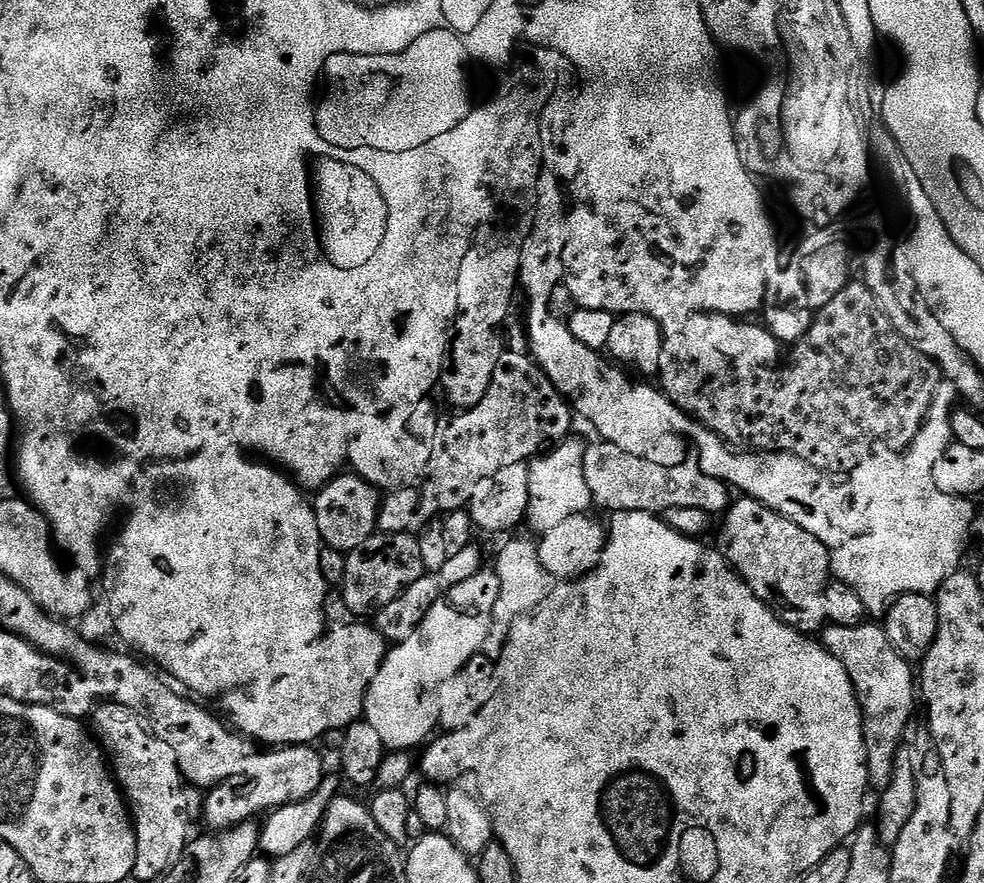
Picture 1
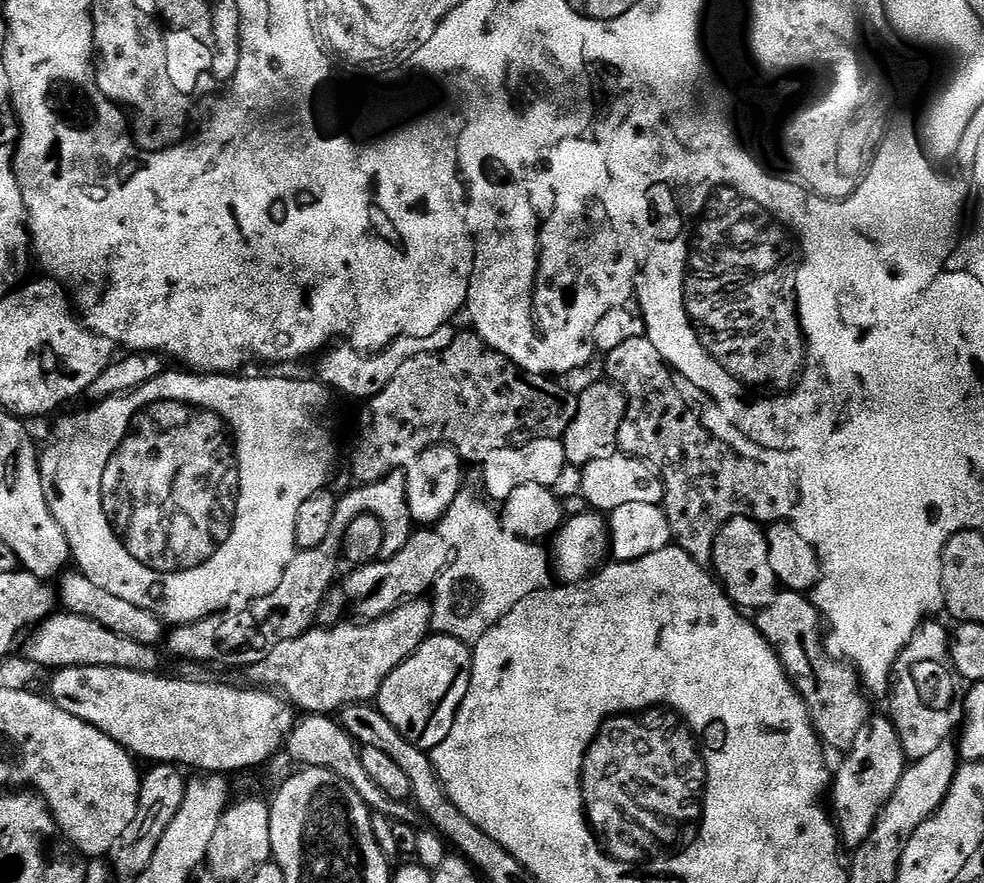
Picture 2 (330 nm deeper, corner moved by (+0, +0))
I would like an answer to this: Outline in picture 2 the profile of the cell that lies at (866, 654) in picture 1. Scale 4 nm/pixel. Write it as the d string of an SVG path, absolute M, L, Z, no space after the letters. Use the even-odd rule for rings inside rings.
M777 591L774 602L768 608L761 608L755 613L754 623L756 631L760 632L762 638L766 638L770 646L780 655L782 666L788 671L788 677L792 679L800 695L807 699L808 710L812 713L812 723L816 725L816 731L821 734L827 734L828 731L837 732L844 742L851 742L856 737L857 730L870 719L870 711L868 712L870 700L862 691L860 677L857 676L855 668L828 655L822 639L822 617L820 611L812 605L811 599L803 592Z

